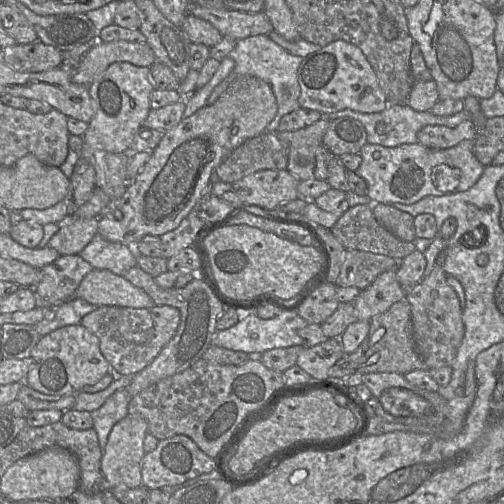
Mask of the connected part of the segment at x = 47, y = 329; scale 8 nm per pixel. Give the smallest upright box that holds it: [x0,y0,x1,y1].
[34,298,98,336]

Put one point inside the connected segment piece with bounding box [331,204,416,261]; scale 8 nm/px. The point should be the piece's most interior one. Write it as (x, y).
(357, 228)

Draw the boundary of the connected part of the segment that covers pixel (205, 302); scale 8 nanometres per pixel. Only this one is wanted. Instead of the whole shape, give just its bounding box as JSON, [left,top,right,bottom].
[124,265,224,397]

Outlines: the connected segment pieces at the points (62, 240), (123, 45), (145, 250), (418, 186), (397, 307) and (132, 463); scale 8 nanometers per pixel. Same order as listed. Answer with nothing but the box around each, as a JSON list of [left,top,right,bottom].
[[48,218,99,255],[72,42,156,85],[136,182,212,259],[356,140,485,205],[328,299,426,379],[101,414,147,489]]

